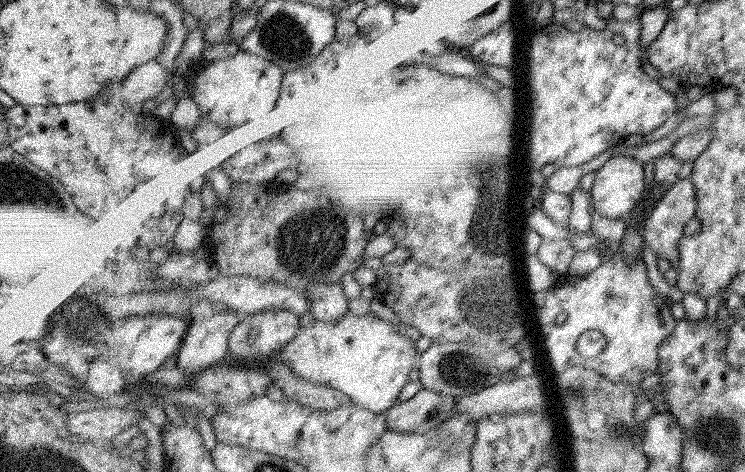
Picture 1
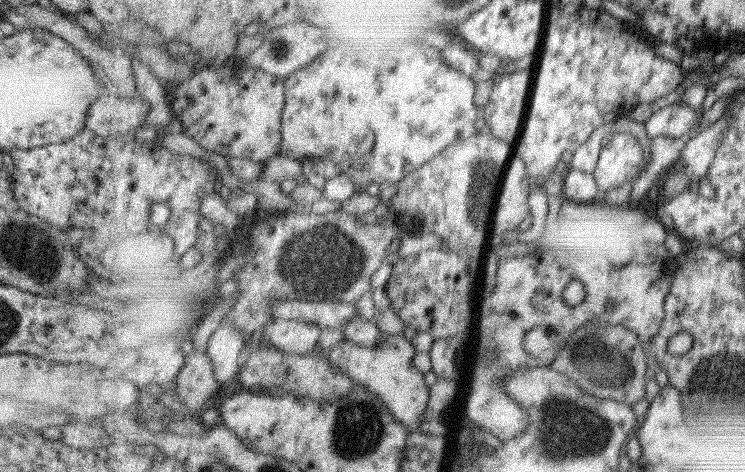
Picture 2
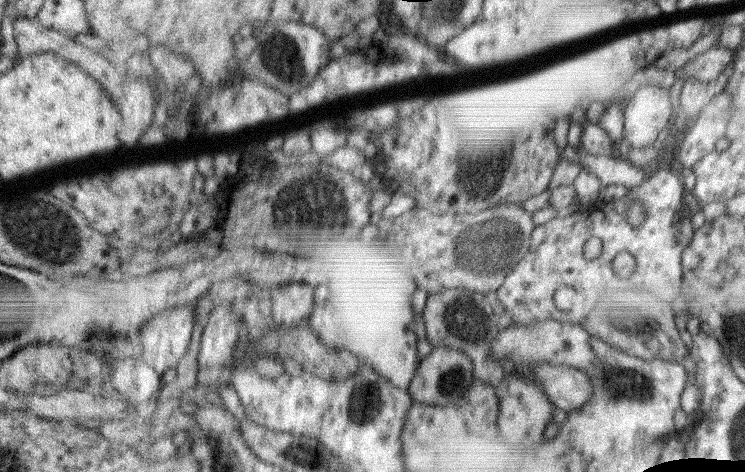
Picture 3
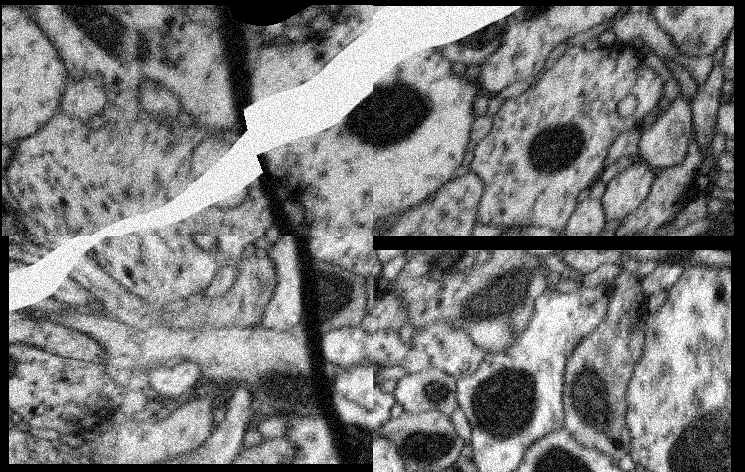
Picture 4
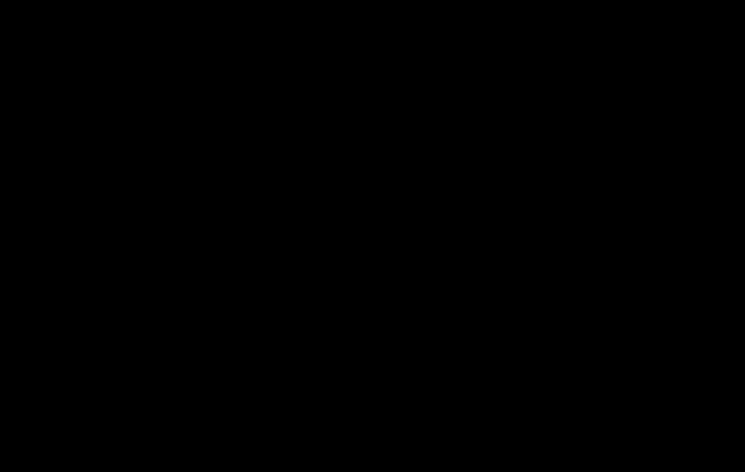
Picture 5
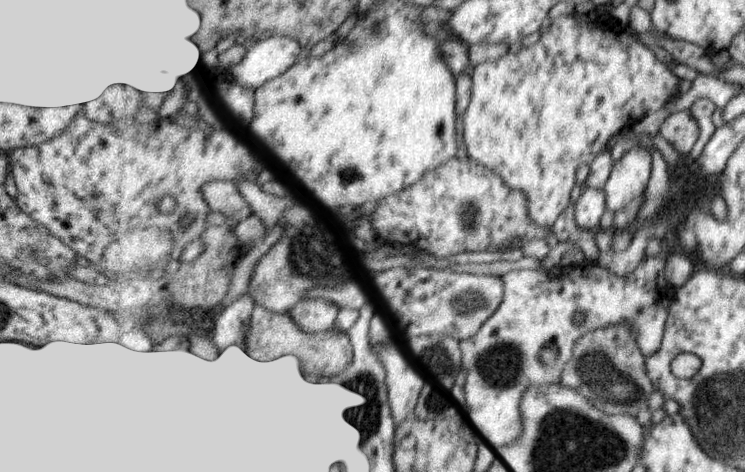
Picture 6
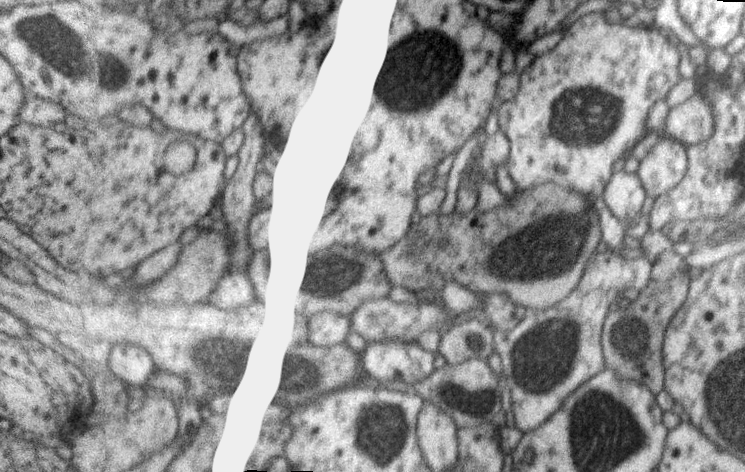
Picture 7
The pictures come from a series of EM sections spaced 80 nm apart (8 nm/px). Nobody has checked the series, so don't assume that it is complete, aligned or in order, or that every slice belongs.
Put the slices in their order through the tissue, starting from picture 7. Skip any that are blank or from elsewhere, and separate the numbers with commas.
7, 4, 6, 2, 3, 1

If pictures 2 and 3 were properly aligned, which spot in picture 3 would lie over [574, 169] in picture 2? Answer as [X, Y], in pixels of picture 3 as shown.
[602, 127]

